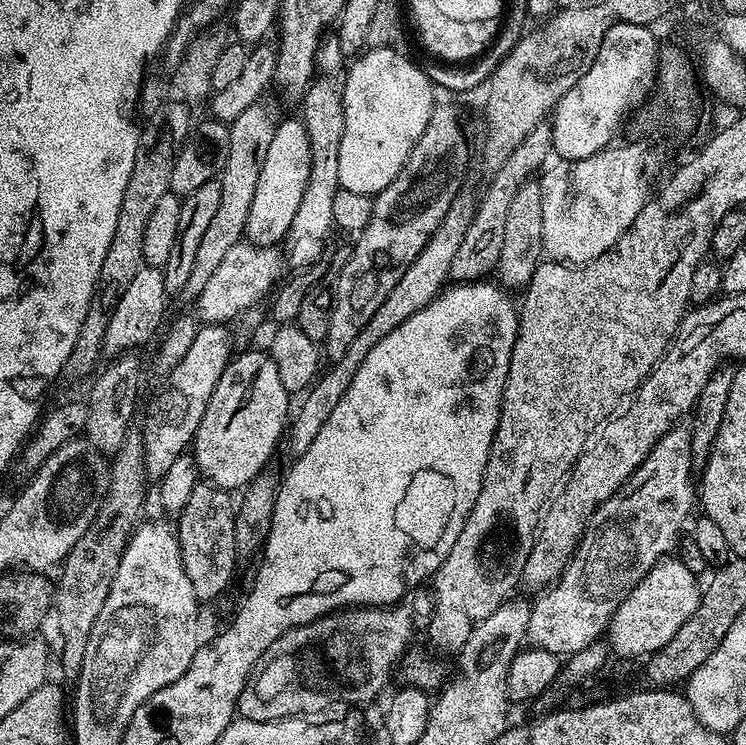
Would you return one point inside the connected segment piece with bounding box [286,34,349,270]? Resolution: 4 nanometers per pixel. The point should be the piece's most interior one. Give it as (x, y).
(324, 117)

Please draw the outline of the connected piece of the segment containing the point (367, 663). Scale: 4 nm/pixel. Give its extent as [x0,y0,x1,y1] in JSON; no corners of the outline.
[239,606,412,722]

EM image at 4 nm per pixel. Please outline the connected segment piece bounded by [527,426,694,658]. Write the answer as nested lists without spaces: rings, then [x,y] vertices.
[[[677,426],[671,428],[653,446],[642,466],[634,470],[632,477],[610,499],[596,507],[596,512],[588,519],[588,525],[580,535],[574,554],[568,559],[568,565],[562,570],[560,577],[547,590],[541,591],[537,600],[531,601],[527,643],[533,648],[550,650],[550,654],[567,658],[583,647],[590,646],[595,640],[601,639],[612,620],[612,615],[630,594],[630,590],[634,590],[634,586],[638,586],[638,582],[646,578],[648,571],[677,547],[677,540],[685,531],[684,516],[691,514],[692,504],[694,508],[694,469],[690,434],[687,427]]]

